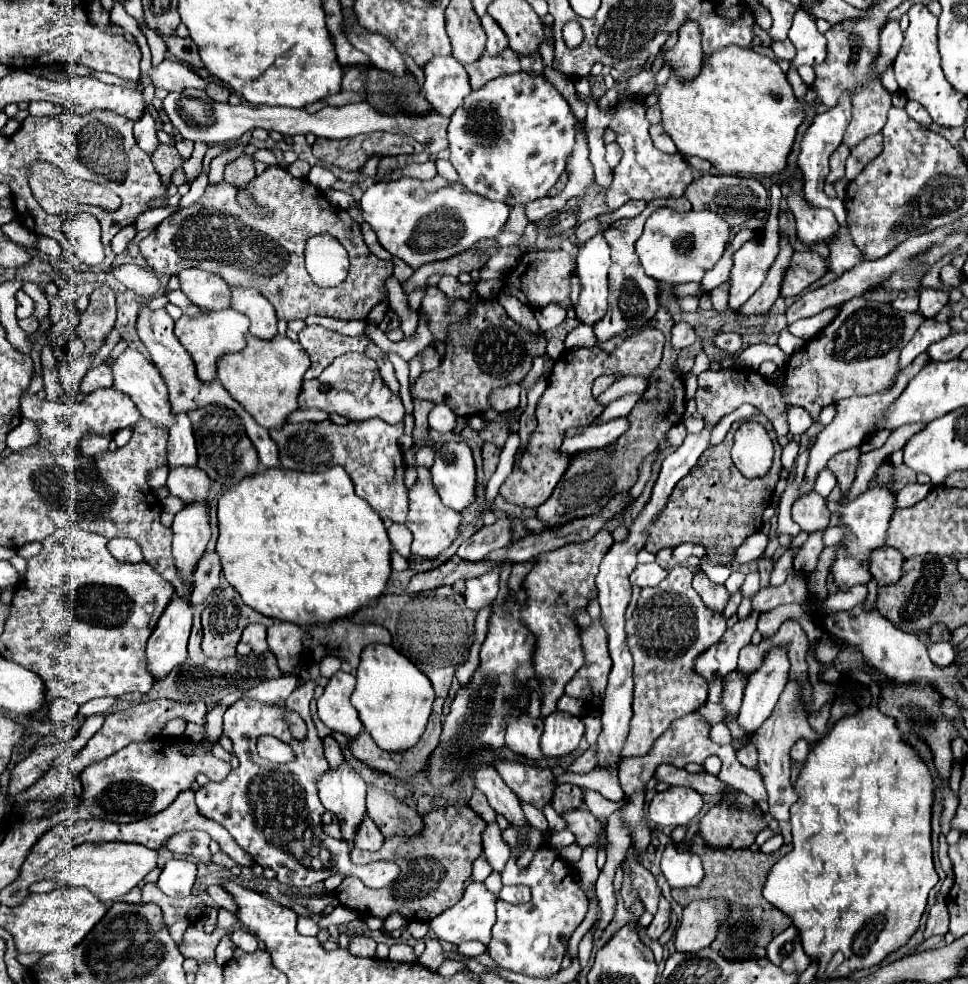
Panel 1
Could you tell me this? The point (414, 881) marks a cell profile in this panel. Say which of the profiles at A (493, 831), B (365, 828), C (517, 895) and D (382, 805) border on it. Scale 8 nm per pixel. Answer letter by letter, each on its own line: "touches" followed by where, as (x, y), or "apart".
A: touches (481, 838)
B: touches (370, 849)
C: apart
D: touches (407, 834)

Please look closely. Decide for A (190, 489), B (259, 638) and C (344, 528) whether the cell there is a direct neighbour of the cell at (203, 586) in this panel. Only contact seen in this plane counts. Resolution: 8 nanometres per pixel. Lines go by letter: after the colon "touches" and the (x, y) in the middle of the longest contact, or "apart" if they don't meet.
A: apart
B: apart
C: touches (219, 561)

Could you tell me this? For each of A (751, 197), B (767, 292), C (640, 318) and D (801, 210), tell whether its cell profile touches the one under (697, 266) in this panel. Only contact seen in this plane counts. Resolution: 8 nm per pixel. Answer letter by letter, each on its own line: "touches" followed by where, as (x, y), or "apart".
A: touches (711, 211)
B: apart
C: touches (641, 235)
D: apart

